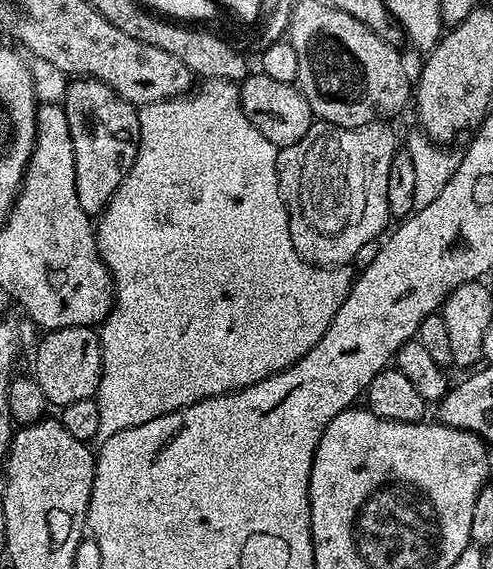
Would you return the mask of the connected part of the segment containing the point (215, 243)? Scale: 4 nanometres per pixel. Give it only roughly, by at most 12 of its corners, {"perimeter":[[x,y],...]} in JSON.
{"perimeter":[[239,88],[139,110],[97,442],[289,369],[351,268]]}

